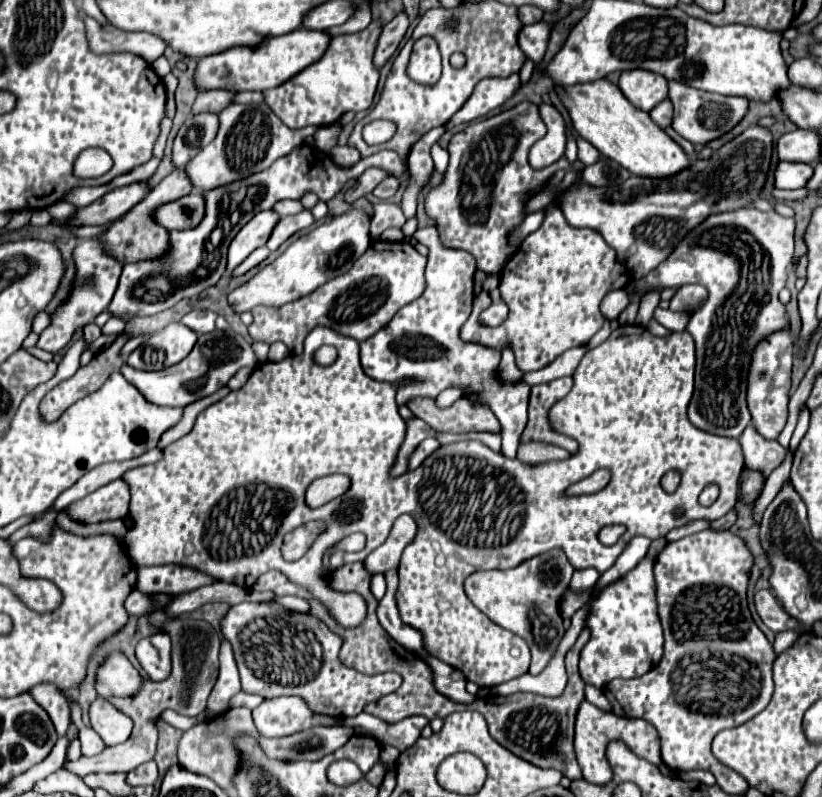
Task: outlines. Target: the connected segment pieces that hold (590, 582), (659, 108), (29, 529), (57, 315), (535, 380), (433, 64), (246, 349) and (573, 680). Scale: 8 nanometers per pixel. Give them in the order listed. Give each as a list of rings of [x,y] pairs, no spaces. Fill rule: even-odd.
[[[577,570],[575,574],[573,574],[573,578],[571,578],[571,590],[575,590],[575,592],[583,592],[583,590],[589,590],[589,588],[593,588],[595,586],[595,582],[597,582],[597,572],[595,570]]]
[[[663,100],[661,104],[657,104],[651,112],[649,112],[651,120],[659,126],[659,128],[669,128],[671,120],[673,120],[673,104],[669,100]]]
[[[47,512],[43,518],[39,518],[39,520],[35,520],[35,522],[27,524],[27,526],[19,528],[17,532],[13,532],[7,540],[9,540],[11,544],[17,544],[17,542],[19,542],[21,538],[25,538],[25,536],[47,538],[49,532],[51,532],[51,526],[53,526],[53,522],[55,522],[55,518],[57,518],[57,512]]]
[[[73,252],[73,260],[75,260],[75,284],[73,290],[69,294],[69,298],[51,314],[51,322],[49,326],[39,334],[39,342],[37,346],[47,350],[47,352],[59,352],[61,348],[65,348],[71,340],[71,336],[75,334],[77,328],[83,328],[85,324],[93,322],[111,302],[115,288],[117,288],[117,280],[121,276],[121,264],[113,258],[109,258],[105,252]]]
[[[575,346],[567,352],[563,352],[559,358],[555,358],[545,368],[541,368],[537,372],[523,374],[523,378],[525,378],[525,382],[529,382],[529,386],[533,386],[533,384],[541,384],[541,382],[551,382],[555,378],[571,376],[577,370],[577,366],[579,366],[585,352],[587,352],[587,346]]]
[[[421,38],[415,42],[409,64],[407,76],[423,86],[435,86],[441,76],[441,56],[435,40]]]
[[[213,330],[205,336],[199,336],[191,354],[171,368],[165,368],[159,372],[143,372],[143,370],[133,370],[131,366],[125,364],[121,368],[121,374],[153,404],[187,406],[199,398],[205,398],[205,396],[217,392],[219,388],[223,388],[229,382],[229,378],[245,366],[249,366],[249,368],[257,366],[257,358],[251,350],[251,344],[247,344],[243,340],[243,336],[235,334],[233,330]]]
[[[585,628],[579,634],[575,646],[567,652],[565,664],[567,664],[569,682],[561,696],[545,698],[539,694],[517,692],[511,696],[499,696],[499,706],[495,704],[495,710],[477,710],[483,716],[487,714],[489,734],[499,744],[503,744],[507,750],[511,750],[519,758],[535,762],[535,766],[557,768],[569,780],[581,778],[581,768],[579,768],[575,752],[573,752],[573,726],[575,726],[575,714],[577,714],[579,706],[585,702],[585,682],[579,676],[577,662],[579,662],[579,654],[581,654],[583,646],[589,642],[589,638],[591,638],[591,630]],[[501,738],[503,738],[503,742],[501,742]]]

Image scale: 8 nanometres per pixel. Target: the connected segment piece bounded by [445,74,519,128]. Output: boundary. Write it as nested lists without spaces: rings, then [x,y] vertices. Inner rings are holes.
[[[511,74],[509,78],[485,78],[481,80],[465,106],[445,124],[445,128],[453,128],[459,124],[467,124],[475,118],[481,118],[489,114],[493,108],[501,106],[505,100],[509,100],[519,86],[519,74]]]

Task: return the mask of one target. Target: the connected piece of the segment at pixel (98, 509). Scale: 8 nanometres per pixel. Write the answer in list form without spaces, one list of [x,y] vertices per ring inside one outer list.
[[[117,478],[99,490],[87,494],[83,500],[67,506],[67,512],[81,522],[101,522],[109,518],[125,518],[129,510],[129,484]]]

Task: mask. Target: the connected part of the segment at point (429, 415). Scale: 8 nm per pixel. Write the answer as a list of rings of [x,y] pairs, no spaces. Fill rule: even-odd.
[[[459,398],[451,408],[439,410],[435,400],[417,400],[409,402],[411,412],[425,420],[437,432],[453,432],[453,434],[467,434],[467,432],[495,432],[501,434],[501,424],[493,416],[493,412],[485,406],[473,406]]]

